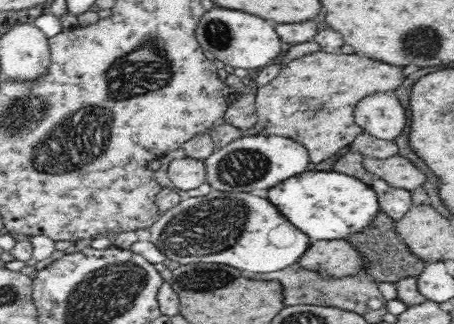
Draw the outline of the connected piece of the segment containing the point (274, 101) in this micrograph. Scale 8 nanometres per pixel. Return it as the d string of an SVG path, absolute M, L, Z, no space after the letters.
M315 52L294 59L283 65L279 74L266 85L257 89L256 112L257 123L254 128L258 134L280 135L301 142L308 151L310 161L321 163L335 155L339 149L347 147L362 133L363 129L353 121L356 105L368 95L380 92L391 92L403 83L403 67L393 67L381 61L373 61L361 55L333 55L329 52Z

